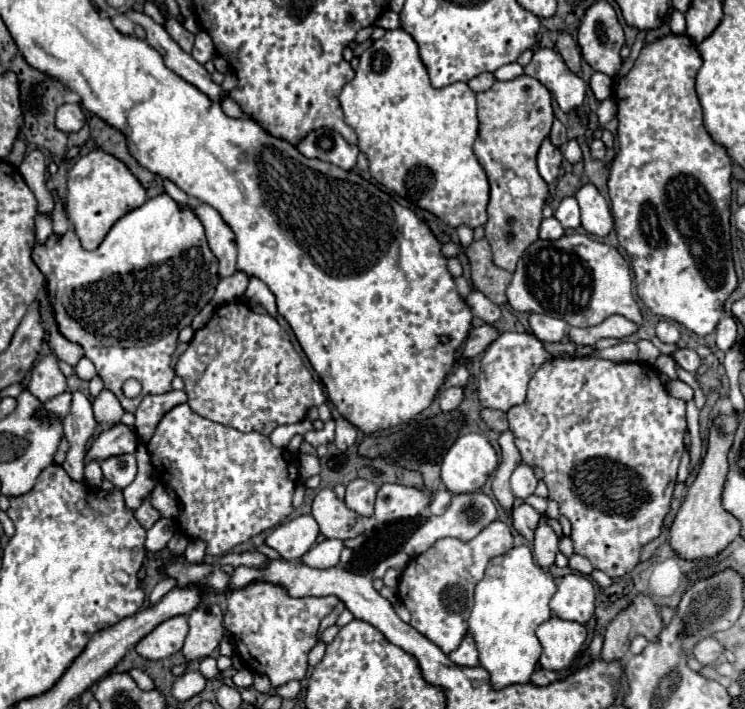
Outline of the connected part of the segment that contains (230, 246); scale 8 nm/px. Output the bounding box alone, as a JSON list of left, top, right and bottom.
[196,204,236,276]

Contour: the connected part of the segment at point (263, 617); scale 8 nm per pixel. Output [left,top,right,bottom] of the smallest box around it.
[224,580,336,686]

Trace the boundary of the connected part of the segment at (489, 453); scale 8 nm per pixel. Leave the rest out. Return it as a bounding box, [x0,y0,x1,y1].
[442,434,496,494]

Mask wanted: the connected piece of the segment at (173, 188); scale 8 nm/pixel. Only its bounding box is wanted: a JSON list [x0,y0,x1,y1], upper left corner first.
[164,180,190,204]

